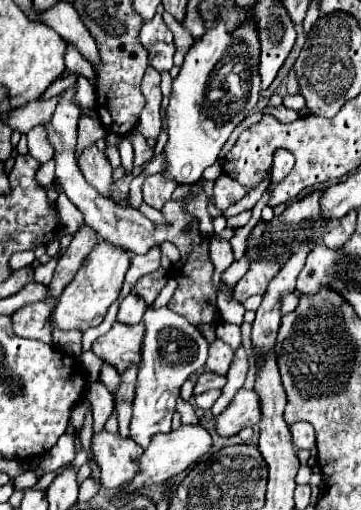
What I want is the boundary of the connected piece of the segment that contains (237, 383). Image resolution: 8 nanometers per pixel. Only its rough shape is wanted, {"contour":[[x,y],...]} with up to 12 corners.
{"contour":[[245,348],[237,352],[221,398],[211,408],[213,416],[231,404],[247,376]]}

